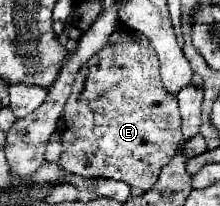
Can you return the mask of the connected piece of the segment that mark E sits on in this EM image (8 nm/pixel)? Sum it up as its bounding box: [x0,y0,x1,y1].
[61,24,181,190]

